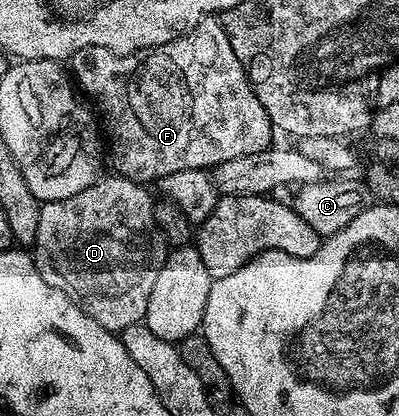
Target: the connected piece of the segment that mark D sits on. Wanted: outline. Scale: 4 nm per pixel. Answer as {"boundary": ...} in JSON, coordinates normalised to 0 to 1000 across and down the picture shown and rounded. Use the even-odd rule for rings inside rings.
{"boundary":[[[256,421],[233,445],[218,447],[213,457],[201,457],[173,476],[105,488],[98,514],[98,553],[88,563],[88,582],[78,589],[78,613],[108,678],[118,678],[118,688],[138,688],[138,697],[158,697],[158,707],[168,707],[168,716],[178,716],[178,726],[188,726],[188,736],[198,736],[198,745],[208,755],[238,764],[238,774],[248,774],[248,784],[258,784],[268,796],[301,803],[318,784],[361,772],[368,755],[368,716],[378,716],[378,695],[388,688],[388,668],[398,661],[398,649],[409,649],[419,623],[419,589],[388,534],[383,514],[388,481],[386,474],[373,474],[373,462],[363,454],[371,450],[361,440],[323,433],[313,423],[271,421]]]}

